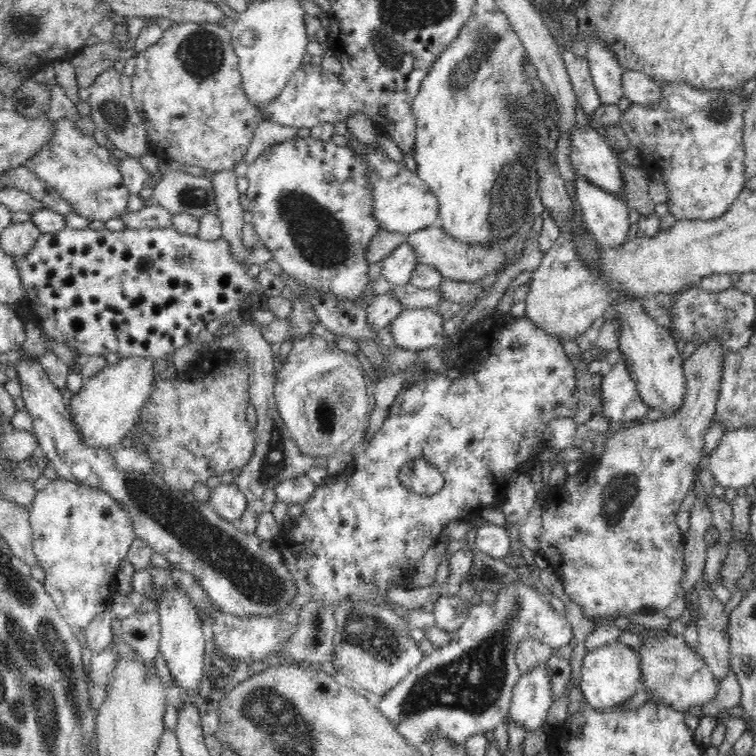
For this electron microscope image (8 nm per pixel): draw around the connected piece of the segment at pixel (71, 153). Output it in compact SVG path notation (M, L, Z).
M72 121L54 122L54 137L26 162L26 166L70 202L78 215L90 221L120 218L127 211L130 195L118 169L120 159L112 154L110 146L100 146L94 136L84 135Z

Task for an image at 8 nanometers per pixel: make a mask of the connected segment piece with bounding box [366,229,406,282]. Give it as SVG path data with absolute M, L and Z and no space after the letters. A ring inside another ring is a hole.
M380 230L372 240L367 251L368 275L371 280L378 280L382 282L382 265L383 261L400 246L406 242L406 235L399 232L390 232L387 230Z

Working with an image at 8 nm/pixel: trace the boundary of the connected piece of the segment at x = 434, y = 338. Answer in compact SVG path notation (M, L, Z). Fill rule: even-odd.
M433 307L411 308L400 312L390 330L395 348L419 351L436 346L444 335L444 316Z

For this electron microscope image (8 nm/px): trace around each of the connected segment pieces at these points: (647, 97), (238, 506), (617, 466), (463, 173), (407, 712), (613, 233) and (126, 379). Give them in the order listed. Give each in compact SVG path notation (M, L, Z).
M626 69L623 74L623 97L631 103L647 108L653 106L662 96L661 85L650 75L636 70Z
M226 478L217 488L211 490L210 506L218 516L236 526L242 521L248 507L245 495L238 489L235 480Z
M710 339L701 347L698 347L683 362L687 385L682 408L665 419L661 418L652 422L629 423L625 429L619 429L610 433L609 437L605 440L603 455L594 464L594 468L588 474L575 474L566 479L566 483L562 486L562 490L560 490L559 501L546 504L540 538L540 554L548 561L549 566L555 569L555 572L559 576L562 576L560 580L562 580L563 590L570 599L581 607L584 617L588 619L593 619L594 617L619 618L649 609L664 613L670 619L677 619L688 608L689 602L686 601L686 595L681 590L679 583L683 579L685 571L685 536L682 535L678 524L676 524L676 514L684 498L686 498L690 486L693 484L695 471L703 456L704 436L709 431L712 418L714 418L714 412L716 412L716 404L718 404L718 396L720 396L720 382L722 382L722 372L724 372L724 354L727 351L726 348L720 345L718 339Z
M476 10L454 42L434 62L433 67L424 77L411 106L412 115L416 118L417 123L416 148L414 148L412 154L417 163L416 173L426 183L426 186L430 187L432 194L438 198L438 222L440 222L442 229L448 235L452 235L452 237L460 239L468 245L483 245L490 241L493 245L494 241L508 239L514 233L532 225L536 216L546 216L546 207L542 204L542 191L538 190L538 171L536 171L536 161L534 161L534 151L532 151L530 140L542 136L542 132L538 132L538 124L534 114L532 114L532 109L542 108L542 113L546 117L547 88L538 79L534 63L531 63L526 48L512 29L509 19L502 11Z
M525 577L524 581L521 579L520 582L504 585L499 591L493 606L486 602L470 606L462 626L451 633L451 642L424 656L416 670L382 696L380 712L390 719L390 723L413 748L423 753L427 751L434 733L444 735L451 742L464 744L474 734L485 735L490 730L494 731L496 726L507 724L512 690L522 675L515 660L515 652L524 639L536 638L552 649L573 645L574 632L565 614L557 613L540 599L531 579Z
M576 174L574 187L587 230L598 246L612 246L614 253L620 244L629 241L630 210L625 200L594 186L581 174Z
M150 355L121 358L116 364L107 365L96 375L84 380L78 394L73 394L67 405L80 429L80 437L88 447L111 447L124 445L126 434L134 430L140 410L152 394L155 380L154 359Z

